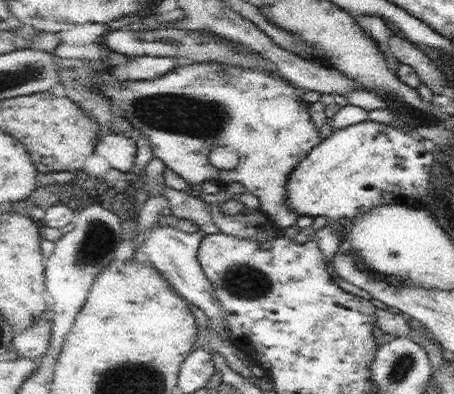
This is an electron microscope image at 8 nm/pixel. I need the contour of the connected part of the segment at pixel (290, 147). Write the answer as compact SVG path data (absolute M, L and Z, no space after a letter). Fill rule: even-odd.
M185 61L175 70L170 73L157 77L156 79L143 79L142 81L130 81L126 80L121 82L118 87L114 74L111 70L107 70L101 75L97 75L97 82L99 83L98 89L108 95L112 99L114 105L119 106L123 111L123 117L126 118L134 127L142 134L149 138L154 147L155 157L158 157L168 165L170 169L178 174L182 175L191 185L201 185L206 181L226 181L229 185L234 181L241 182L251 193L257 196L260 200L261 209L266 212L281 228L294 227L299 225L299 219L301 215L288 203L289 197L289 183L290 177L294 174L294 170L298 168L304 162L323 141L322 135L320 135L320 129L314 125L314 119L312 119L312 113L310 113L310 103L302 99L304 91L299 86L294 85L288 78L285 78L282 74L276 72L269 72L260 68L252 69L242 66L231 66L230 64L220 62L189 62ZM216 147L234 147L240 157L242 157L242 163L238 169L232 169L232 171L222 171L218 169L212 161L210 161L210 151L214 151Z

